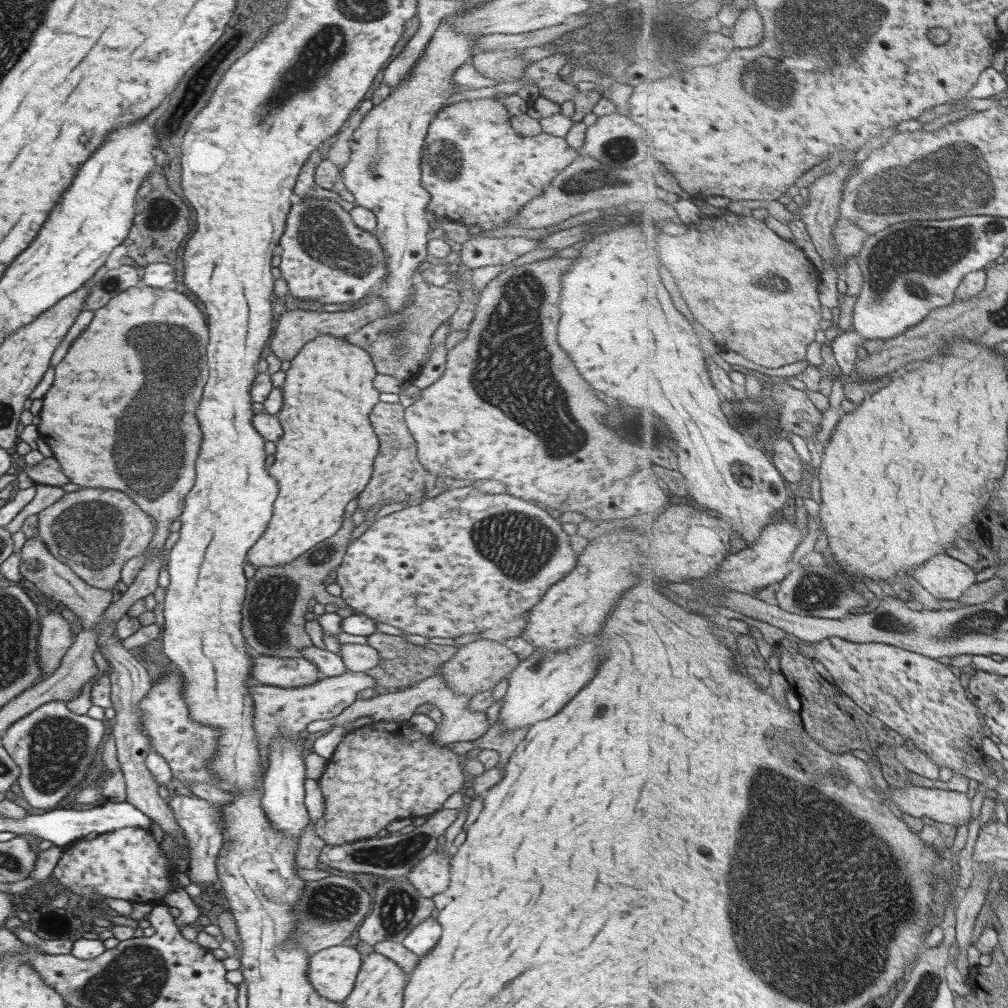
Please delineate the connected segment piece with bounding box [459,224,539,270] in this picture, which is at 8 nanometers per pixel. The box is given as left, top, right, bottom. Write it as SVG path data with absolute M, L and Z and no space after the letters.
M476 224L467 227L469 238L461 244L459 253L460 262L469 270L484 266L505 265L535 248L536 240L521 239L510 236L501 238L483 237L481 228Z

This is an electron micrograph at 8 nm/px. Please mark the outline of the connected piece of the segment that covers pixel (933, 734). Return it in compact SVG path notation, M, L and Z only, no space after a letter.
M831 637L811 645L816 652L814 658L825 666L841 691L847 693L867 713L880 720L880 723L893 728L904 738L912 739L914 745L925 751L939 767L951 769L954 774L961 775L968 764L976 763L978 758L985 759L981 742L988 737L989 731L977 711L977 706L967 694L969 688L961 684L959 674L955 674L951 666L941 664L939 660L927 655L887 643L859 643Z

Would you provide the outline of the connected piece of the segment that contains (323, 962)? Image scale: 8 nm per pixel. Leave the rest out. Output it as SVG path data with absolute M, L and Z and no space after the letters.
M339 944L314 952L308 958L306 977L321 998L341 1003L351 992L359 969L359 952Z

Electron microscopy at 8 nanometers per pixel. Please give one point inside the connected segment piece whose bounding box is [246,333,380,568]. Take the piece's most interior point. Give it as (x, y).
(324, 457)

